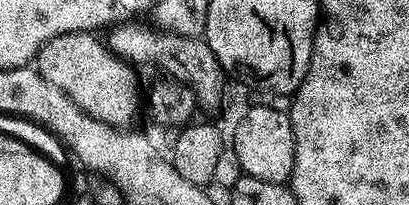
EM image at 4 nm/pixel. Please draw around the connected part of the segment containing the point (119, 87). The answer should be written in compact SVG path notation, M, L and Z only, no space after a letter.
M92 32L60 34L38 51L36 69L48 83L62 88L66 96L88 115L110 125L122 126L136 104L135 69L118 59L98 38Z

